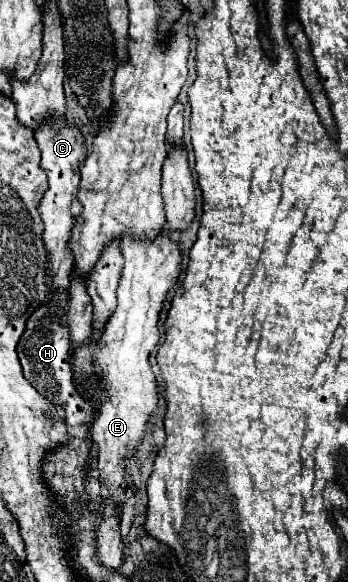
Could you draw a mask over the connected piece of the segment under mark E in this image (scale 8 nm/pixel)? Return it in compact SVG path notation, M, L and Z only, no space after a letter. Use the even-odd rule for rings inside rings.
M166 230L160 232L156 240L148 240L148 244L144 244L144 240L128 240L128 236L124 236L122 254L126 264L118 286L118 306L106 324L100 350L96 352L96 374L106 382L108 394L98 408L100 412L94 420L96 424L92 424L96 458L90 456L88 460L88 464L94 460L98 466L98 480L104 488L102 496L112 498L116 504L126 500L126 492L130 488L128 462L132 462L134 454L140 450L148 422L158 410L160 392L148 358L160 340L156 322L168 290L178 280L182 262L178 242Z

